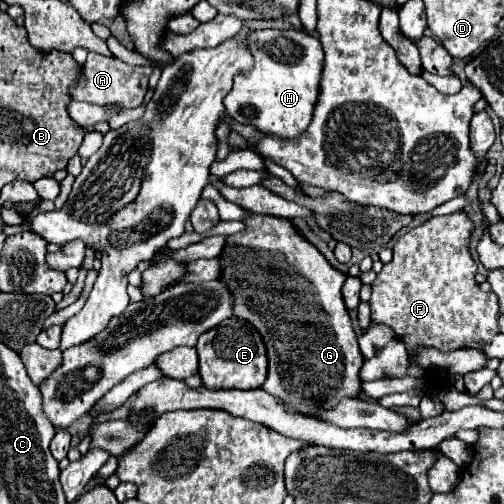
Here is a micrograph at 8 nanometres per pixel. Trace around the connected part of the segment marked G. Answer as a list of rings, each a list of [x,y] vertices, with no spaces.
[[[252,214],[244,222],[246,230],[230,236],[224,254],[220,256],[220,280],[228,284],[232,294],[236,294],[234,316],[244,318],[264,336],[268,348],[268,378],[262,388],[272,396],[282,398],[298,412],[324,412],[330,410],[340,398],[354,398],[362,394],[358,372],[364,360],[350,314],[344,306],[344,300],[340,298],[344,274],[334,270],[326,258],[294,230],[288,220]]]

